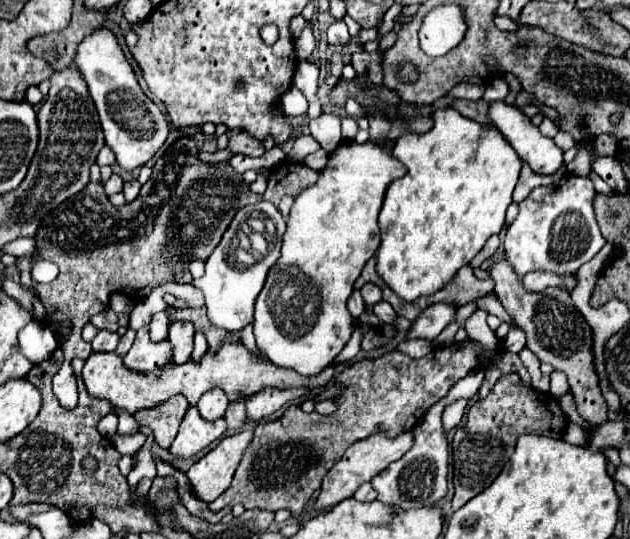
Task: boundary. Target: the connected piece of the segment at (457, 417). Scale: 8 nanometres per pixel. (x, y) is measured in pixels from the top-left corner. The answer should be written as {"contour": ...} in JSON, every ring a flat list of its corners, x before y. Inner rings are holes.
{"contour":[[460,399,458,403,450,403,446,409,444,409,444,419,442,419,442,425,444,425,444,433,452,431,460,421,462,421,462,415,466,411,466,405,468,401,466,399]]}

